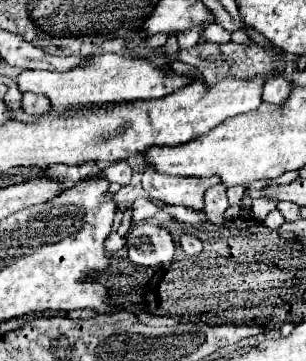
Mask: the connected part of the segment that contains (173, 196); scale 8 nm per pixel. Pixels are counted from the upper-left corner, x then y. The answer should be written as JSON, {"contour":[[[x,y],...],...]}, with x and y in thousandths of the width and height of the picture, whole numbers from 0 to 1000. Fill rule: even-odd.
{"contour":[[[477,463],[464,479],[464,518],[471,529],[536,557],[542,568],[595,568],[621,579],[667,579],[667,529],[686,512],[719,507],[712,490],[686,496],[608,496],[608,490],[562,490],[562,485],[516,485],[497,463]]]}

